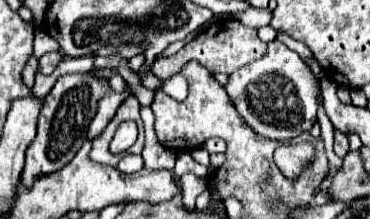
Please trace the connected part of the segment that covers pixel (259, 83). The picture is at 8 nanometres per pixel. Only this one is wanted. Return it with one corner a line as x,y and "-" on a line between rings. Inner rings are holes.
278,40
268,44
268,54
264,58
232,72
224,84
224,90
244,122
264,138
290,140
304,130
310,130
316,122
320,104
318,80
310,72
308,64

